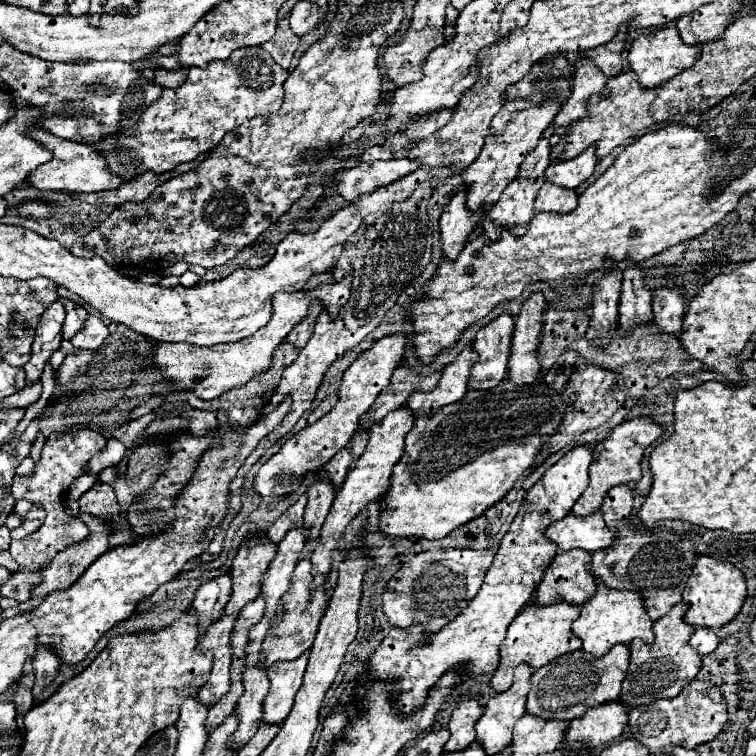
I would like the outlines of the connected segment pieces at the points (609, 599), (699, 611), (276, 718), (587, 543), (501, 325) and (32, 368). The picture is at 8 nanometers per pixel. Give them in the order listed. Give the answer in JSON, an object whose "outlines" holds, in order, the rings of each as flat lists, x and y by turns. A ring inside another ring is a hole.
{"outlines":[[[598,582,594,598,584,602,578,620,572,624,572,634,582,640,582,648,596,658,602,658,616,644,630,644,634,638,652,642,652,620,648,618,640,594,630,590,610,590]],[[698,556,694,562,692,576,686,582,682,600,690,606,684,614,684,622,690,626,708,626,708,628,720,628,726,622,730,622,742,608,746,598,746,582,742,572,732,566,730,562,716,560,712,556]],[[306,650,300,658,288,660,288,662,274,662,268,668,270,678,270,690,264,700,264,716,262,722,274,724,284,722,284,718,290,714,296,690,302,684,302,676,308,664,310,650]],[[600,512,590,514,588,518,576,518,568,514,566,518,552,522,544,536,558,546,560,552,582,548,586,552,596,552,602,548,610,548,614,534,606,528]],[[506,310,482,330,478,330,474,348,480,358,472,364,468,380,468,386,472,390,490,390,504,378,510,356,512,330,514,320]],[[54,302,40,318,34,342,32,342,32,356,28,364,24,364,26,372,26,386,32,386,40,380,44,362,50,358,50,354,60,348,62,342,62,322,64,322,64,306,60,302]]]}

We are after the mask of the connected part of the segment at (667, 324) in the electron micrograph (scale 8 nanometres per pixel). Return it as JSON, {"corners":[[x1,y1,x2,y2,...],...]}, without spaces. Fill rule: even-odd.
{"corners":[[658,288,652,300,656,324,670,334,680,334,680,320,684,314,684,298,676,288]]}

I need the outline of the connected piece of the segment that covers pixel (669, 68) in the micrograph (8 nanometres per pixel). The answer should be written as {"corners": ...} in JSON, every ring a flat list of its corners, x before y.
{"corners":[[660,28,656,32,650,32,648,36,638,36,628,50,628,62,630,70,636,72,638,82,644,88,660,86,662,82,668,82,668,78,674,78,680,70,690,68,700,56,700,46,688,46,682,42,676,28]]}

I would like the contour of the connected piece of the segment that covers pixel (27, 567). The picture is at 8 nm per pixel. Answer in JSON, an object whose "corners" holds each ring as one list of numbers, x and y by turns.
{"corners":[[90,428,54,432,48,436,48,440,42,448,40,460,34,466,34,472,28,476,14,476,14,480,12,480,14,500,30,500,36,506,46,510,46,520,42,522,42,526,36,532,28,534,24,540,10,542,10,554,18,562,20,572,38,572,42,566,48,564,48,560,54,558,56,552,60,552,66,546,88,536,86,524,66,512,66,494,68,494,70,484,80,474,84,474,86,462,94,454,98,454,104,446,106,446,106,438]]}

